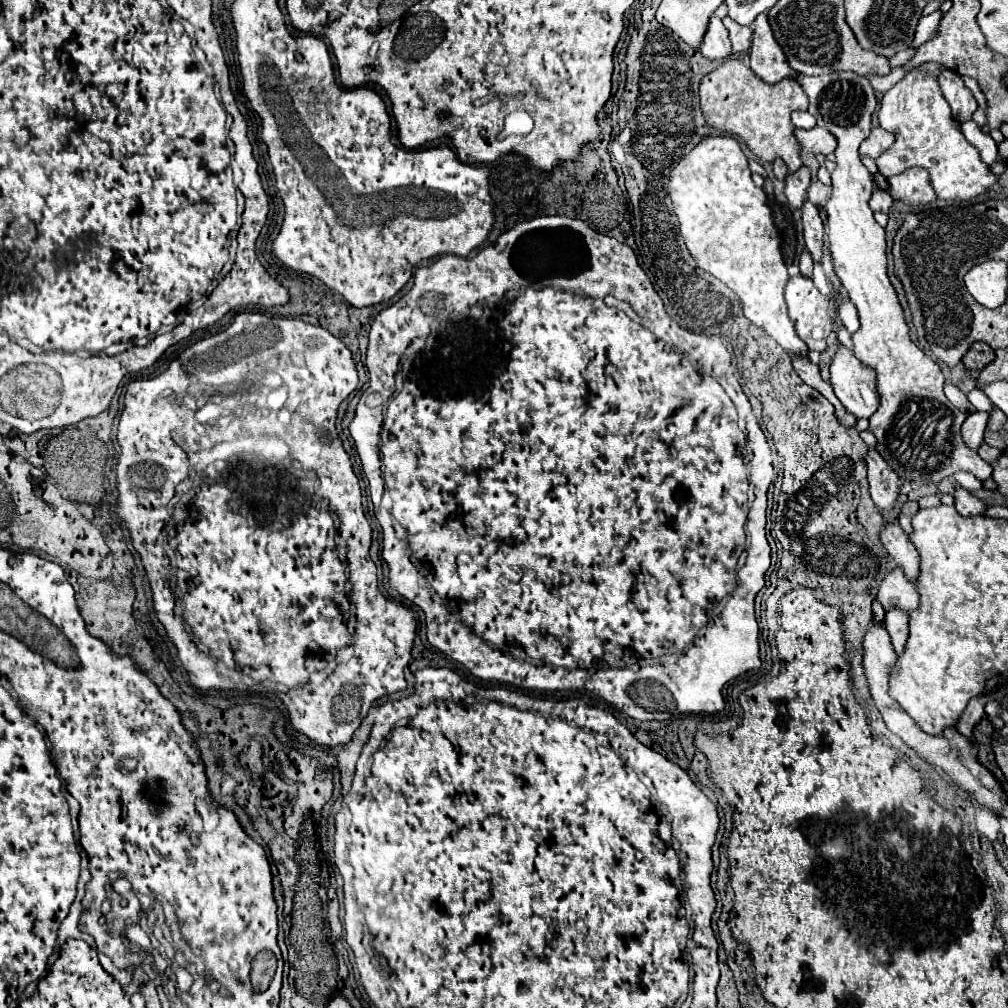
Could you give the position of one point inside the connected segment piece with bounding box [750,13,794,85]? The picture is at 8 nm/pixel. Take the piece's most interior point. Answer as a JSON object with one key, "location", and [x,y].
{"location":[767,60]}

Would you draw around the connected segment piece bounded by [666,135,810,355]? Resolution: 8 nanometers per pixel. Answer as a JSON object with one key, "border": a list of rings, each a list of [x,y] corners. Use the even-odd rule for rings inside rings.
{"border":[[[716,135],[700,141],[686,157],[672,165],[666,183],[666,193],[672,199],[674,215],[680,223],[680,233],[696,265],[706,273],[714,275],[718,281],[722,281],[730,291],[734,291],[734,295],[742,303],[744,317],[750,319],[756,327],[764,329],[770,337],[774,337],[786,349],[788,355],[808,355],[810,351],[798,337],[794,323],[790,321],[786,311],[784,287],[790,275],[782,257],[780,233],[774,223],[774,213],[764,189],[758,189],[752,181],[748,159],[742,153],[740,143],[732,135]]]}

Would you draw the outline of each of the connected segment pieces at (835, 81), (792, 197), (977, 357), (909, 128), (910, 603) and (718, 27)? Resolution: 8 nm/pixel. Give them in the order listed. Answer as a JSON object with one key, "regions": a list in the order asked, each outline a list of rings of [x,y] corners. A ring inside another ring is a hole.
{"regions":[[[[852,71],[816,77],[798,75],[796,81],[808,95],[808,111],[816,117],[818,125],[838,139],[834,151],[836,169],[832,173],[832,197],[826,205],[828,241],[834,271],[860,315],[860,329],[852,335],[854,353],[878,375],[880,407],[870,417],[870,431],[878,441],[876,451],[902,481],[930,485],[940,483],[958,471],[968,471],[984,481],[990,477],[992,467],[962,439],[962,423],[968,413],[962,413],[944,397],[942,369],[912,343],[902,305],[886,275],[886,235],[868,207],[874,179],[862,165],[858,153],[860,143],[870,135],[870,119],[876,107],[874,89],[866,77]],[[938,431],[940,439],[936,439]]],[[[800,167],[796,173],[790,173],[784,181],[784,191],[786,199],[794,209],[802,209],[806,199],[808,199],[808,187],[812,181],[812,169],[810,167]]],[[[974,343],[970,349],[968,349],[968,353],[964,355],[964,359],[962,359],[962,363],[964,363],[964,367],[966,369],[984,369],[988,363],[992,363],[994,361],[994,349],[990,347],[990,345],[986,345],[986,343]]],[[[910,69],[906,77],[884,93],[880,111],[880,127],[896,137],[890,151],[876,159],[878,171],[886,177],[902,173],[914,165],[930,171],[934,191],[940,199],[972,199],[996,183],[996,175],[980,159],[976,147],[972,147],[954,125],[950,105],[940,93],[936,77],[926,71]]],[[[894,565],[892,571],[882,579],[878,589],[878,601],[884,609],[888,607],[902,607],[904,611],[912,611],[918,605],[918,591],[908,581],[902,567]]],[[[712,17],[708,31],[704,35],[700,53],[712,61],[724,61],[732,55],[732,45],[728,39],[728,31],[718,17]]]]}

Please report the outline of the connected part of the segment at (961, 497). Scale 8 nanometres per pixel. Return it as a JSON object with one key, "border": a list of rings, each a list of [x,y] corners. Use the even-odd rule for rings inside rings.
{"border":[[[956,485],[956,511],[960,515],[966,515],[966,517],[972,517],[972,515],[984,515],[986,511],[986,503],[982,503],[978,497],[970,495],[966,489],[962,489],[960,485]]]}

